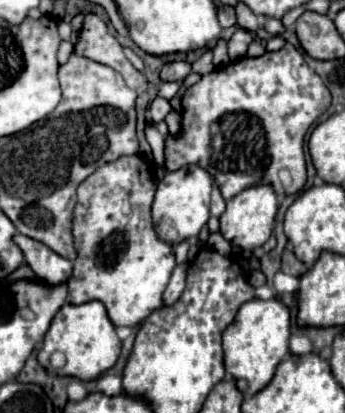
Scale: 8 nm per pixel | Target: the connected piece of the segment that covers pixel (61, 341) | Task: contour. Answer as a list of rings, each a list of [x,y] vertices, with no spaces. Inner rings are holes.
[[[100,300],[84,302],[84,304],[64,304],[60,312],[54,316],[52,326],[44,338],[44,346],[38,352],[40,364],[58,376],[76,376],[80,380],[96,380],[100,374],[110,370],[122,350],[122,342],[116,334],[116,326],[108,318],[106,306]],[[54,352],[62,352],[66,356],[66,364],[58,370],[50,366],[50,356]]]

